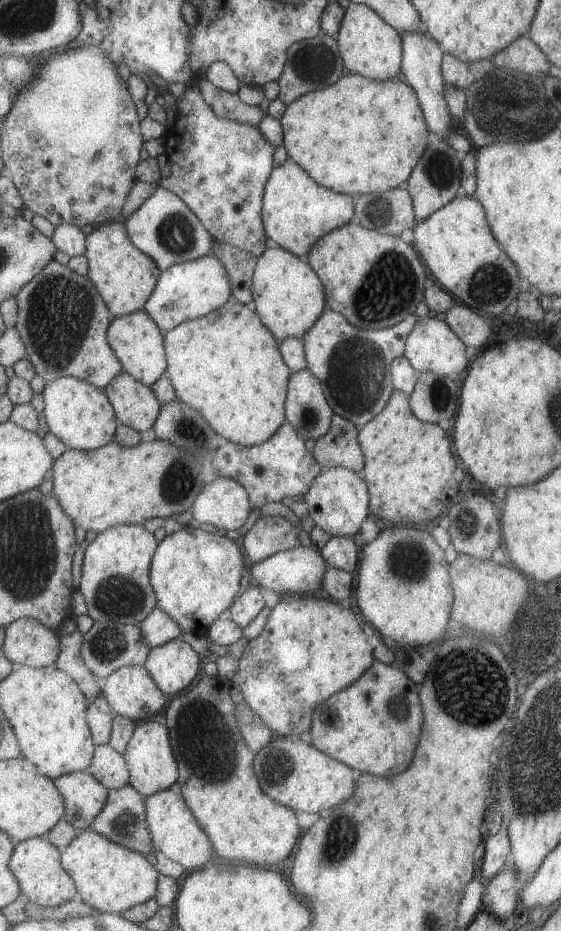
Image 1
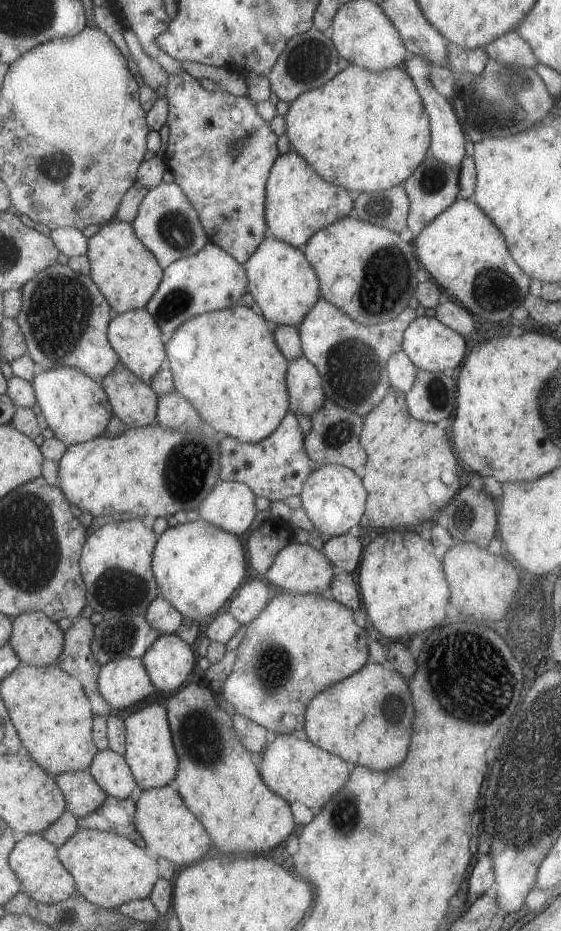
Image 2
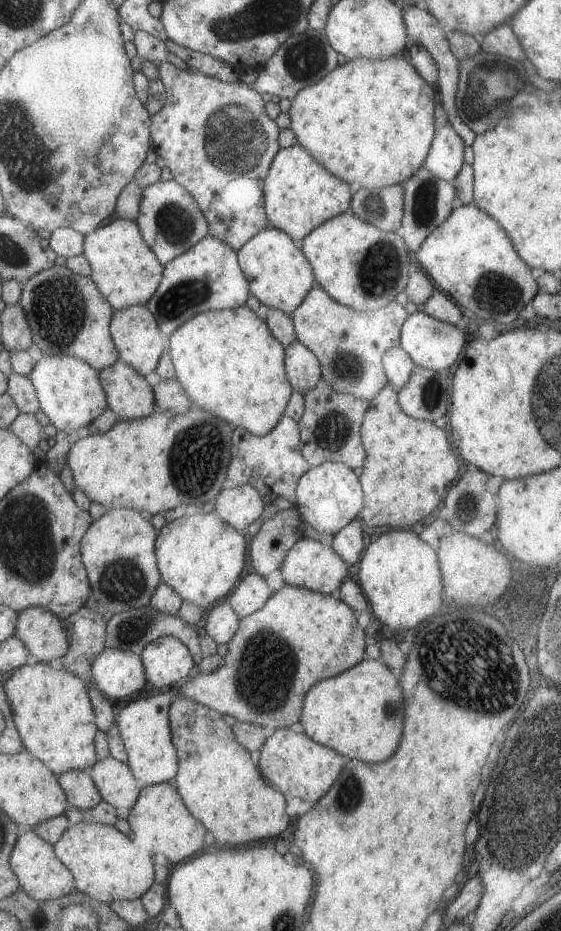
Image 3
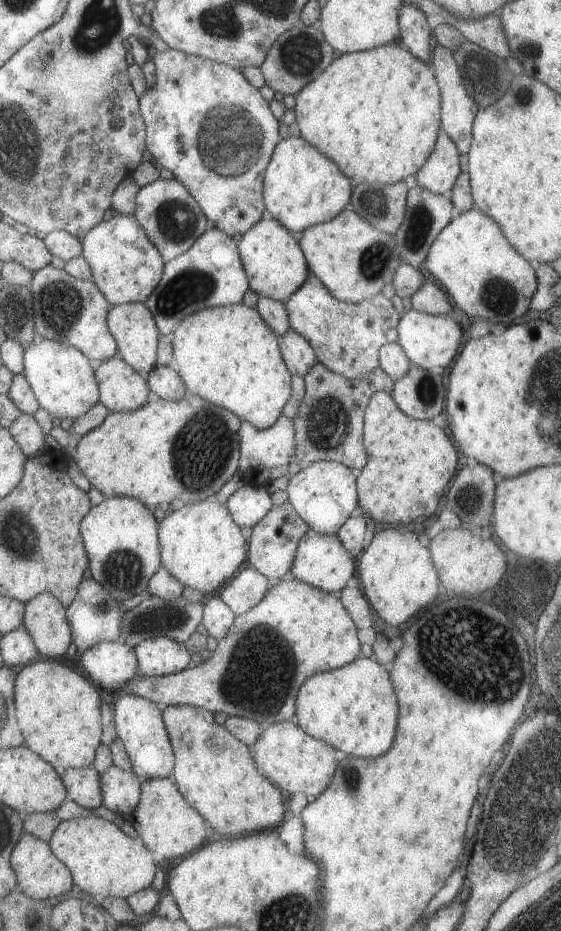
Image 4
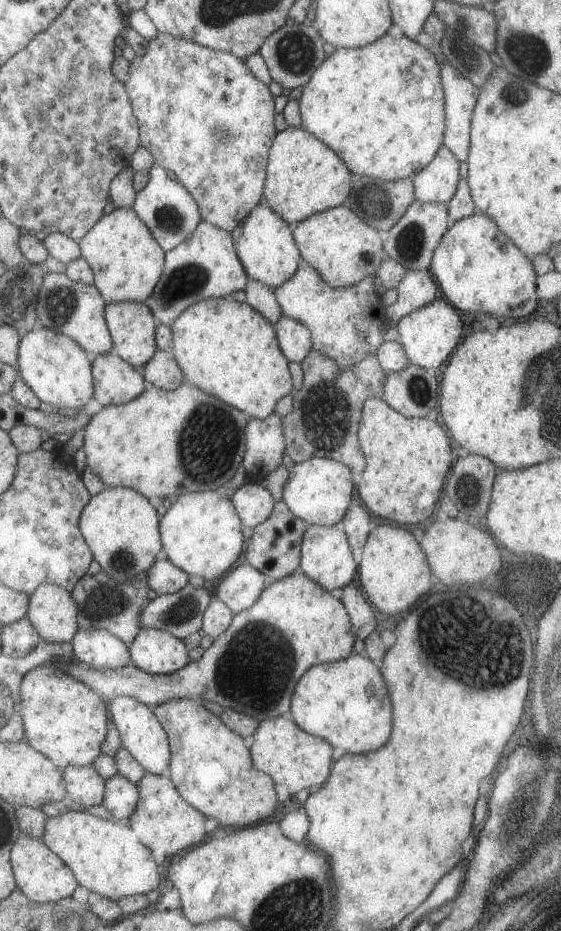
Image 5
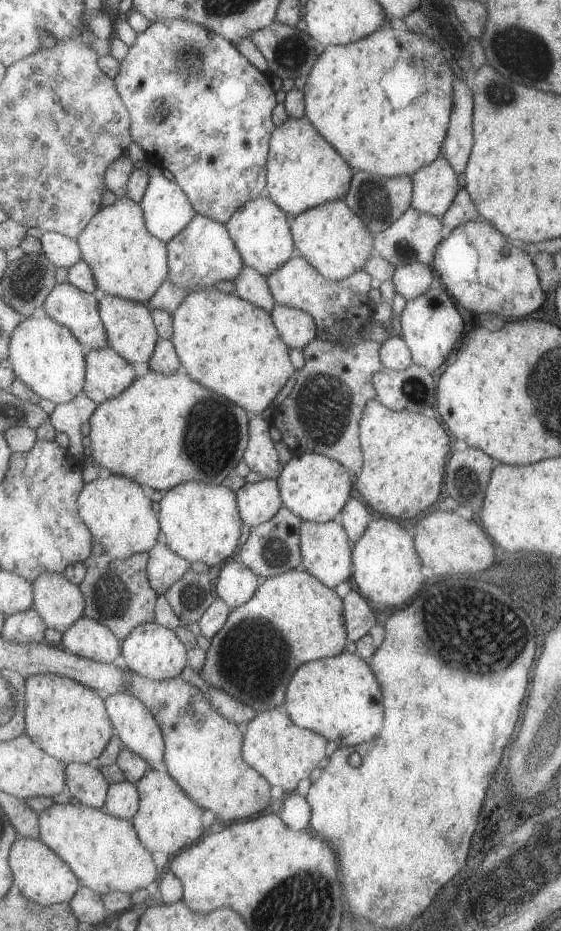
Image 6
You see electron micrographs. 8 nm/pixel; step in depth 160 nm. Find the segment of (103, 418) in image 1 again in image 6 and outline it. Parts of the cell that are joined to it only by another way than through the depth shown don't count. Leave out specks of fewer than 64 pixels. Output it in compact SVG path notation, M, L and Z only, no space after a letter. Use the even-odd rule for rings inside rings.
M49 315L45 318L33 316L23 319L13 333L8 363L39 396L55 405L75 401L84 392L88 381L88 355L83 352L83 343L68 326Z

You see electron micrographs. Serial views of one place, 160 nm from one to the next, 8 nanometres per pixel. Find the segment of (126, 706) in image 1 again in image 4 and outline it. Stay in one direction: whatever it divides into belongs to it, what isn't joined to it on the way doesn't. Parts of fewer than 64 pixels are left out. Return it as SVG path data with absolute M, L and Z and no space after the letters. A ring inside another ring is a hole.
M103 641L82 654L82 666L104 691L121 693L140 673L136 650L121 641Z

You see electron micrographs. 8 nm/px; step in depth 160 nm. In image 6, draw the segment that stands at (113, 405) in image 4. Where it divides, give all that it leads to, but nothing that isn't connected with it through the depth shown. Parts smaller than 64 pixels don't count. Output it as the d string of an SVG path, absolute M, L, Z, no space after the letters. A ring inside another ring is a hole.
M111 346L92 349L84 393L97 404L123 394L139 377L133 366Z

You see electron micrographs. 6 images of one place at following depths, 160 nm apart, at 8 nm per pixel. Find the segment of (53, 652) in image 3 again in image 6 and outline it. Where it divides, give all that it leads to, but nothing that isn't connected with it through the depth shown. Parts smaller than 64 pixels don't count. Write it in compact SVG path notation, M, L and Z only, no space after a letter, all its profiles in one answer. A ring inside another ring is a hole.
M43 573L34 583L34 608L45 619L48 628L64 633L84 617L86 598L80 585L71 584L59 573Z

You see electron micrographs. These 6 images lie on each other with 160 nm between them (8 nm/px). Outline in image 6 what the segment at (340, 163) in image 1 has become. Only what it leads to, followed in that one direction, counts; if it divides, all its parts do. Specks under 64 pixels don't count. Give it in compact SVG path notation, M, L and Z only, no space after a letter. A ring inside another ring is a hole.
M383 26L376 33L367 38L348 45L329 45L325 47L319 60L315 63L311 74L307 77L303 88L306 94L306 116L317 127L322 135L340 153L345 160L357 171L369 171L381 177L393 178L414 175L421 169L431 166L444 151L444 142L448 136L454 107L454 78L455 72L449 64L450 59L442 53L441 45L429 35L416 33L408 28L399 30L390 26Z

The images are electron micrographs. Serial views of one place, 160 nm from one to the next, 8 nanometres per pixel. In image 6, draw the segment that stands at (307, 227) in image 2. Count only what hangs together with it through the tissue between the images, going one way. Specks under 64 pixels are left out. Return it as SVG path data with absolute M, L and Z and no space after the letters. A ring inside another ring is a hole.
M307 116L302 119L288 117L272 134L266 194L288 215L296 217L313 207L345 200L356 171Z

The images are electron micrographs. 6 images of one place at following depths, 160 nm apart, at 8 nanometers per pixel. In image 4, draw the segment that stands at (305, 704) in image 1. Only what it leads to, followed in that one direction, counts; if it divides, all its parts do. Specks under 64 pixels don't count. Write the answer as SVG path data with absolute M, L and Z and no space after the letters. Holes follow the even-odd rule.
M288 575L269 589L267 596L253 610L238 615L229 634L205 662L193 664L181 672L147 677L141 673L125 686L126 691L158 702L165 710L168 706L193 705L211 712L224 712L234 717L245 717L269 726L290 721L297 714L296 702L301 687L317 673L340 669L355 662L362 649L357 636L359 627L341 598L321 590L295 576Z

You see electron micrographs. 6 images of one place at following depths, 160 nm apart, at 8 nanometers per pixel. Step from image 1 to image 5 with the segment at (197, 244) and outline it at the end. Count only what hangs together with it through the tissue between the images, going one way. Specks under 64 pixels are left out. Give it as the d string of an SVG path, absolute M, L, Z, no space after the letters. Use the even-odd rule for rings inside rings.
M155 165L149 172L149 184L138 192L136 204L133 207L141 220L152 230L153 236L167 254L194 235L197 227L204 221L204 216L189 189L181 181L171 180L167 176L166 168Z

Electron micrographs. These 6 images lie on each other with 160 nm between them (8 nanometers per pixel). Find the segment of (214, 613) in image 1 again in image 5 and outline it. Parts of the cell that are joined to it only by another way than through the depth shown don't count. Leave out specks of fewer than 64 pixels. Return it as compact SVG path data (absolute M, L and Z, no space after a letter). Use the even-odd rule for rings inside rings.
M215 491L184 494L160 519L164 556L190 575L221 580L240 563L239 558L245 553L244 525L231 499L221 498Z

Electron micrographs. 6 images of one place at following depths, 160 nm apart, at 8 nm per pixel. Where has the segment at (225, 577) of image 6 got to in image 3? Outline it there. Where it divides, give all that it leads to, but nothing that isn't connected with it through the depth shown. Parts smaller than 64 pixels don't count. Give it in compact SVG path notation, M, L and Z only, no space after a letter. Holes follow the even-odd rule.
M255 572L243 578L229 596L229 601L237 611L237 614L244 619L259 612L272 595L269 582L265 580L264 576Z

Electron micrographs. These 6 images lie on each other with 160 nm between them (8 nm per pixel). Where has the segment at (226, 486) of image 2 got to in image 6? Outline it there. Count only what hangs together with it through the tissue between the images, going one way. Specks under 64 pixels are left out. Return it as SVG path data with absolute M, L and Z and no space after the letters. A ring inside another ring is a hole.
M264 478L257 483L245 483L236 495L244 524L250 528L269 522L284 507L276 479Z

